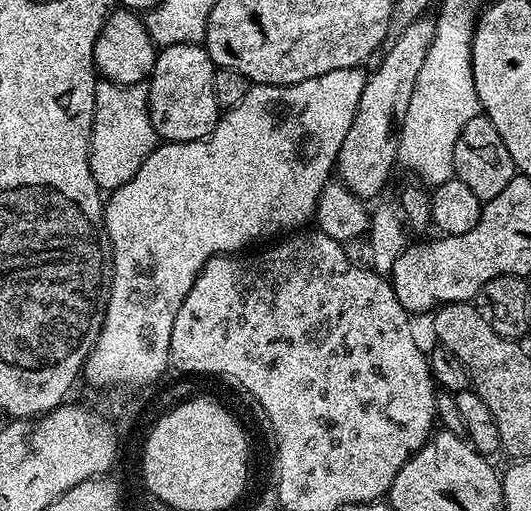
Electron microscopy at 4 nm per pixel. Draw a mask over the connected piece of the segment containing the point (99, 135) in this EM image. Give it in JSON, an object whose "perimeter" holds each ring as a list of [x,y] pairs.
{"perimeter":[[[103,80],[96,83],[96,103],[94,104],[94,120],[92,121],[92,135],[90,136],[90,144],[88,145],[88,159],[90,160],[90,176],[94,176],[94,180],[99,184],[101,191],[111,192],[122,188],[122,184],[126,184],[134,176],[134,172],[138,172],[138,168],[142,168],[142,160],[146,160],[146,156],[150,156],[150,152],[156,149],[158,139],[156,129],[148,115],[148,88],[144,82],[135,82],[134,84],[114,84]]]}

